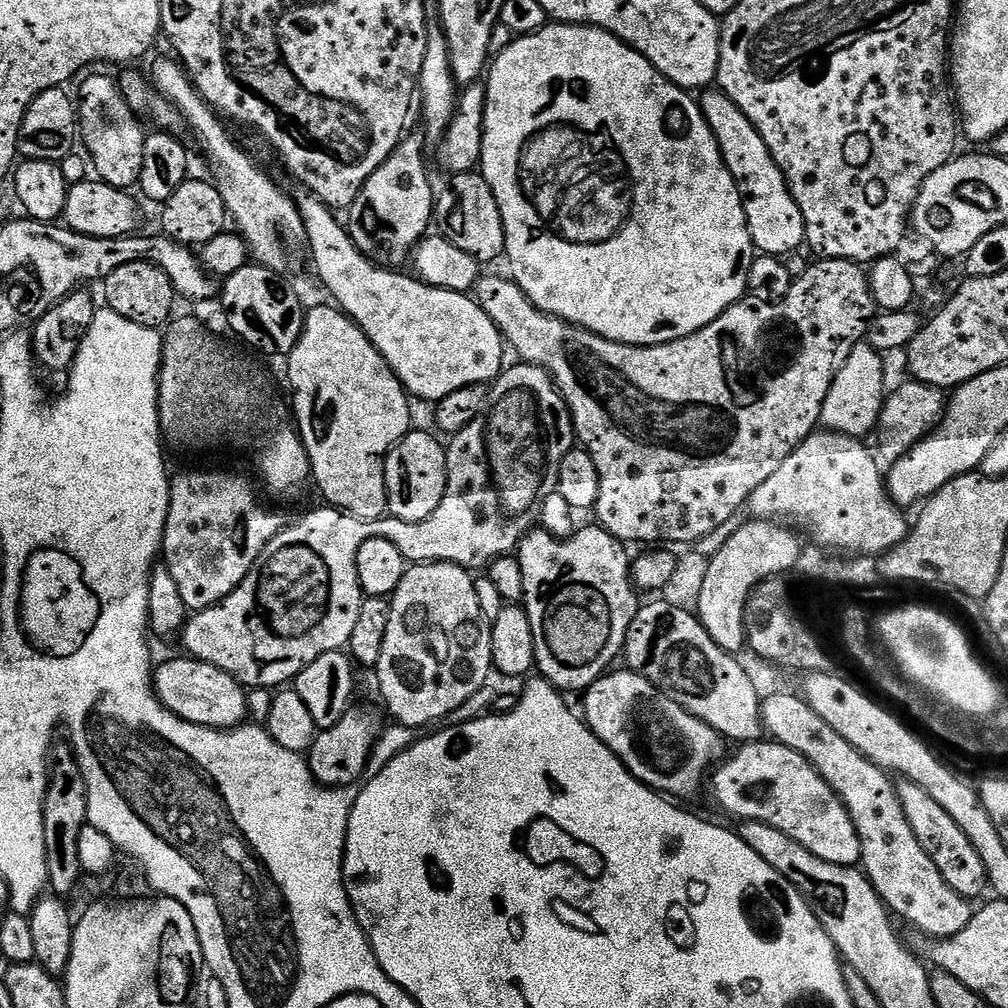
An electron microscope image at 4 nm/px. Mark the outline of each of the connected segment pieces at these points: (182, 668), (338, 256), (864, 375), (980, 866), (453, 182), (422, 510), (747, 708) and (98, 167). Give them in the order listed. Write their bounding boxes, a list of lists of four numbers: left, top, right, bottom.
[[154,658,248,730],[294,190,506,402],[820,342,886,438],[896,778,990,901],[434,171,504,260],[384,431,448,524],[622,598,764,742],[78,76,146,190]]

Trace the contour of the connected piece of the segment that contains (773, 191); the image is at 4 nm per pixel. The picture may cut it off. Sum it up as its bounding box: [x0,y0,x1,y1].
[699,90,806,258]

